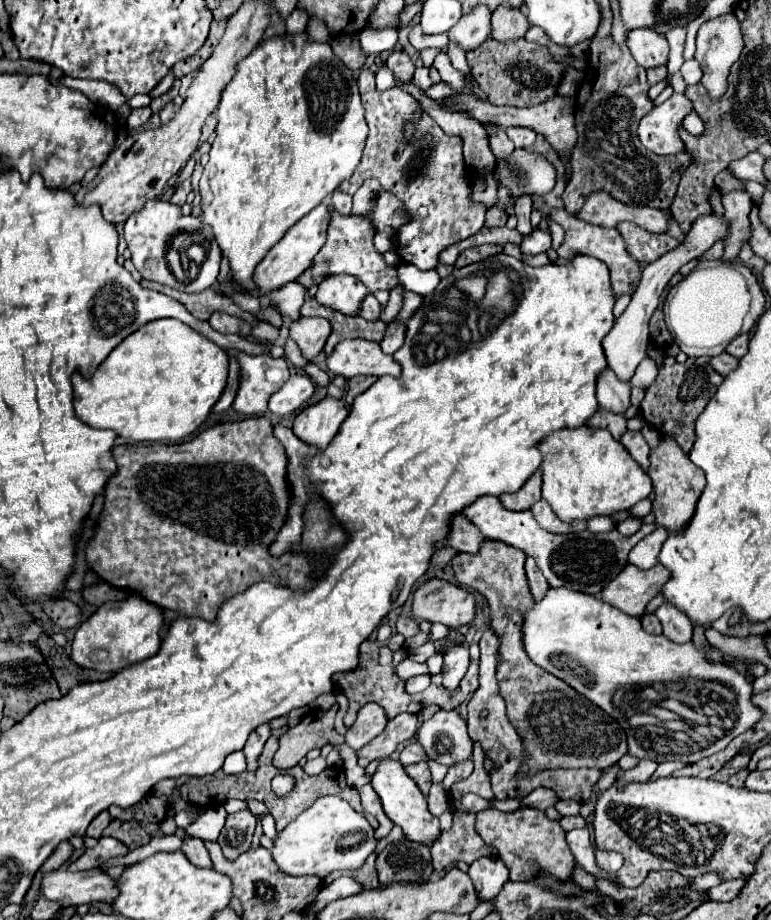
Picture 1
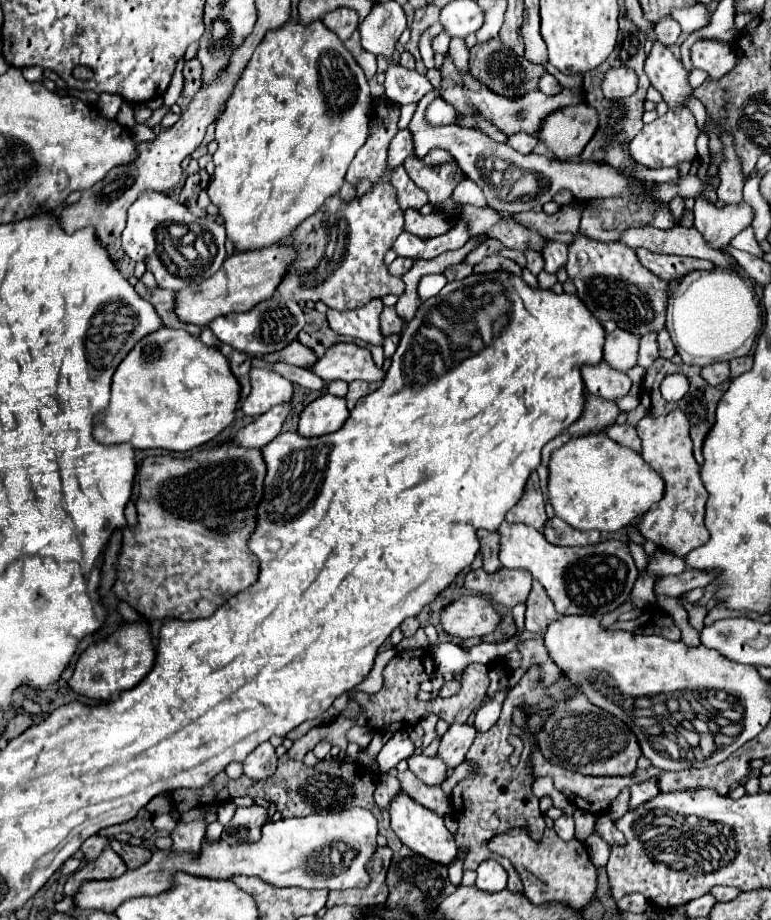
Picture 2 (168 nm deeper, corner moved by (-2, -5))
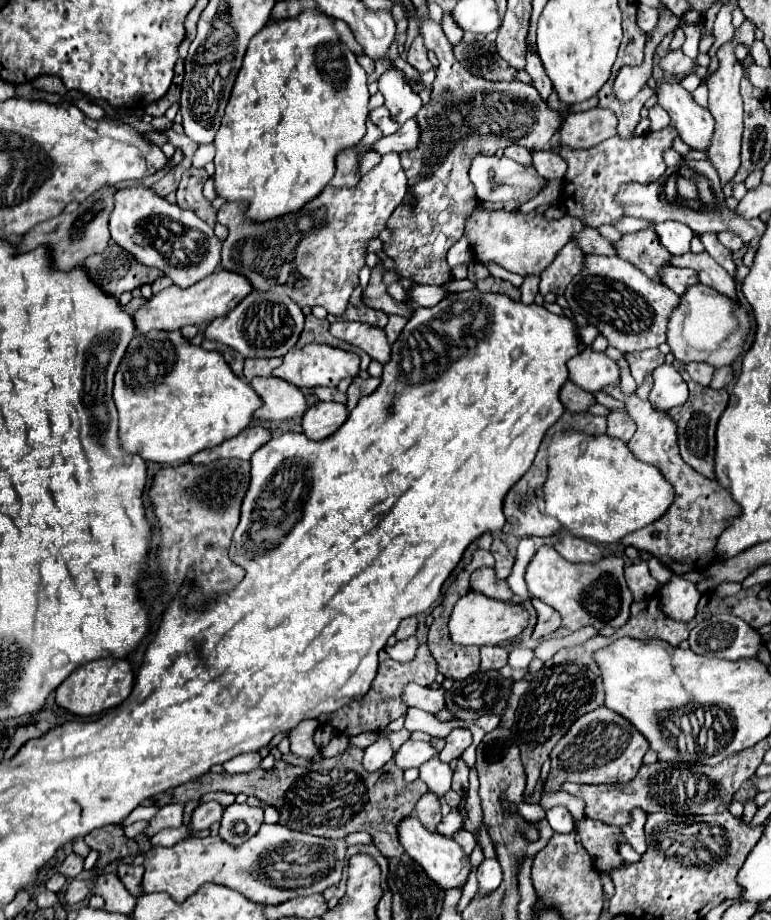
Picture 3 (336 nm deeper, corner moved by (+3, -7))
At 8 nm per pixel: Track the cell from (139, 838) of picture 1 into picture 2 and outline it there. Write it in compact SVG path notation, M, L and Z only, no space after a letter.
M114 839L110 841L110 847L122 857L122 861L126 863L128 869L136 869L136 867L144 865L152 857L152 853L148 849L144 849L144 847L130 847L130 845L114 841Z

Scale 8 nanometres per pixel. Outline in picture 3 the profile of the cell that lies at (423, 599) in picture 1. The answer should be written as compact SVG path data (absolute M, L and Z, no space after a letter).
M469 591L465 597L461 597L461 601L455 605L451 619L449 619L449 635L453 639L453 643L457 645L499 645L501 641L509 641L515 635L519 635L523 631L523 627L527 625L529 613L521 607L521 603L515 601L495 601L489 599L481 593Z

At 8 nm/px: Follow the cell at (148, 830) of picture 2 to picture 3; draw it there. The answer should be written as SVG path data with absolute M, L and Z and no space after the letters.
M109 825L101 827L97 831L91 831L85 837L85 843L101 853L101 859L97 865L107 865L113 859L121 859L125 855L137 855L139 845L135 839L125 837L121 825Z

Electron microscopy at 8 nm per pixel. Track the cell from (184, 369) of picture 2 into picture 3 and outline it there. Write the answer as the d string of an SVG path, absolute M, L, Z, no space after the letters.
M149 331L133 337L123 363L115 373L113 399L119 411L121 449L139 455L145 461L167 465L185 463L191 455L235 437L251 423L253 411L261 407L259 395L249 387L249 383L241 381L233 375L233 371L229 371L229 365L221 353L191 345L179 331Z

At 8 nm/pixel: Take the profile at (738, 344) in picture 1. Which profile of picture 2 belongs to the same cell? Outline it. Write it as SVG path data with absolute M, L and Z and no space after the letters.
M746 355L746 357L738 357L738 359L730 361L730 373L732 373L730 379L738 377L738 375L750 371L750 369L752 369L752 357L750 357L750 355Z

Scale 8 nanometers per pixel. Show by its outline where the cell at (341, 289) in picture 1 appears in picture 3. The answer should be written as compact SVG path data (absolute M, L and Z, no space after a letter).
M337 321L331 325L331 335L361 347L363 351L369 353L371 359L377 359L379 363L387 363L389 359L391 345L381 327L361 321Z

